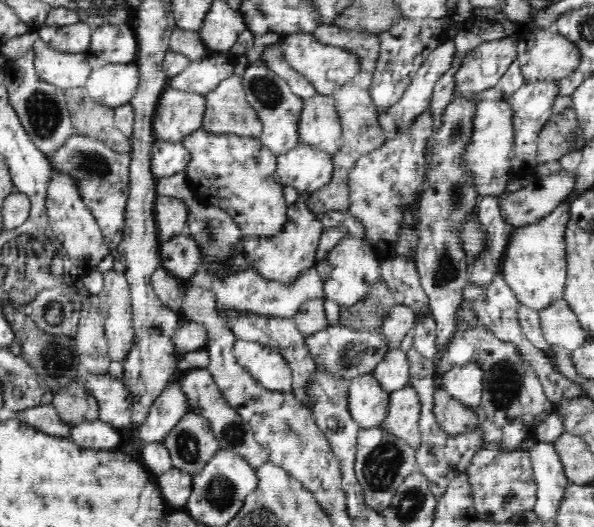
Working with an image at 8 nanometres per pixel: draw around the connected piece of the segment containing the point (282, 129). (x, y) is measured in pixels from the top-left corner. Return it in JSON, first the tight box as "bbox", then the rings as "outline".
{"bbox":[240,57,304,154],"outline":[[[261,57],[246,66],[244,73],[240,75],[240,81],[248,105],[263,123],[263,133],[259,137],[262,145],[275,154],[286,153],[288,149],[296,147],[299,143],[295,130],[304,101],[290,92],[286,82]]]}

